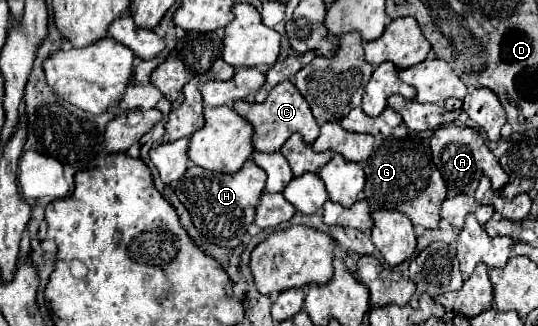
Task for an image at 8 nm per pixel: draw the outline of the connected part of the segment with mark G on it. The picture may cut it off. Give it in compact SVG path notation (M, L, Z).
M409 133L399 139L395 135L383 139L373 149L373 155L361 163L365 171L365 189L363 199L369 203L371 211L375 209L397 209L405 213L415 227L437 229L439 225L439 207L445 201L447 189L441 173L429 155L429 137L425 133Z

